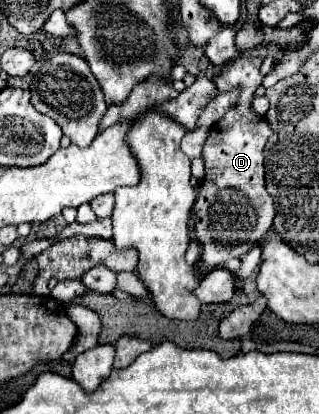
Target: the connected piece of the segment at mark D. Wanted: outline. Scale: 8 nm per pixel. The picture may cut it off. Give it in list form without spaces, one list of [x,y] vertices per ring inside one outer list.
[[[240,55],[226,63],[214,83],[218,91],[230,91],[240,85],[240,101],[232,107],[212,129],[204,143],[202,159],[206,175],[200,185],[198,199],[194,203],[194,235],[202,247],[202,257],[196,263],[198,275],[206,275],[212,269],[224,267],[232,257],[246,255],[260,239],[272,231],[274,199],[266,191],[264,183],[264,145],[270,137],[270,127],[264,117],[250,109],[256,87],[262,83],[260,57]]]

